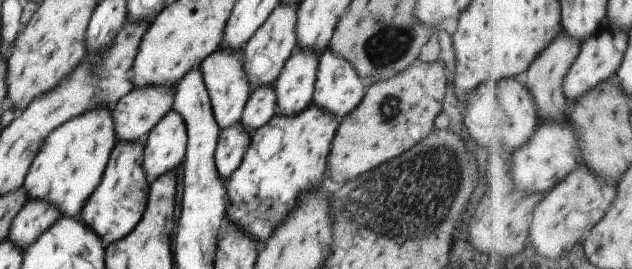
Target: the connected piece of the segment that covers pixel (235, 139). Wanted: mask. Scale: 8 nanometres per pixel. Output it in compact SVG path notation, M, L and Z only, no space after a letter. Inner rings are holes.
M239 121L219 131L213 156L222 182L240 165L249 144L249 137L250 133Z

